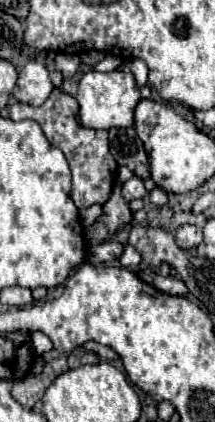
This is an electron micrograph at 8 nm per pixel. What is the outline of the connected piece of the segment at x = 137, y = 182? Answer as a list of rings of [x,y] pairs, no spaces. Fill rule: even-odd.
[[[132,176],[130,180],[124,182],[122,186],[122,196],[126,202],[134,200],[134,198],[144,198],[146,196],[146,188],[144,188],[144,182],[138,178],[138,176]]]

